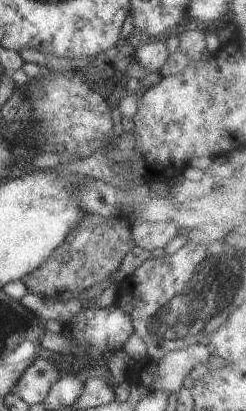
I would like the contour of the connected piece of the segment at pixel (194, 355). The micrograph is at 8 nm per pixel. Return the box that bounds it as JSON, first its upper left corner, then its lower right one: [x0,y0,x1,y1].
[151,342,209,395]

